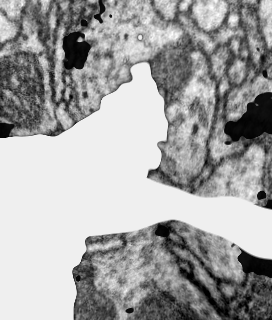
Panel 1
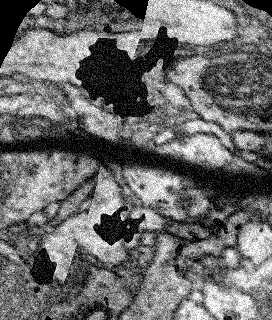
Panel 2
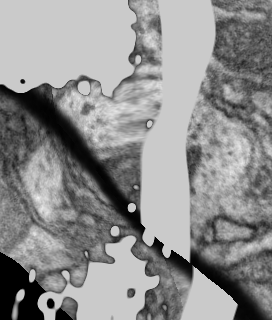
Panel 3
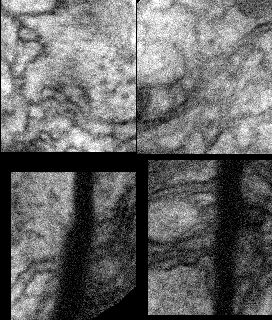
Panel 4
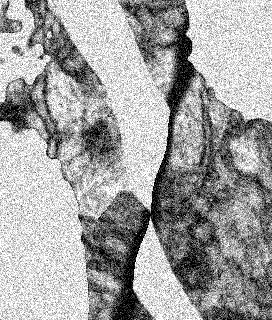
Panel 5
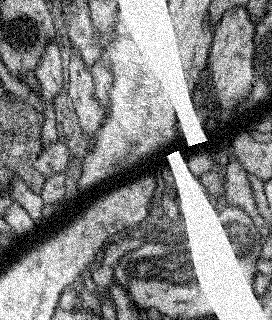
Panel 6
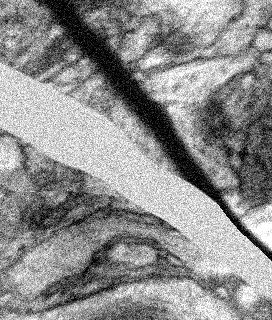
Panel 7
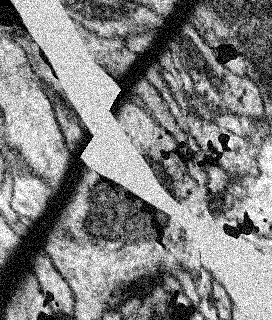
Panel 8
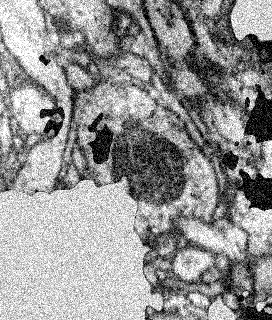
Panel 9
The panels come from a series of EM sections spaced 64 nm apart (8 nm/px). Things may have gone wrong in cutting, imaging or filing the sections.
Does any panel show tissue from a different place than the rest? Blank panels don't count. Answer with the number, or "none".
6

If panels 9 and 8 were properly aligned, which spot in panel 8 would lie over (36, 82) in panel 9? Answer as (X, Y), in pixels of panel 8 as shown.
(33, 166)

